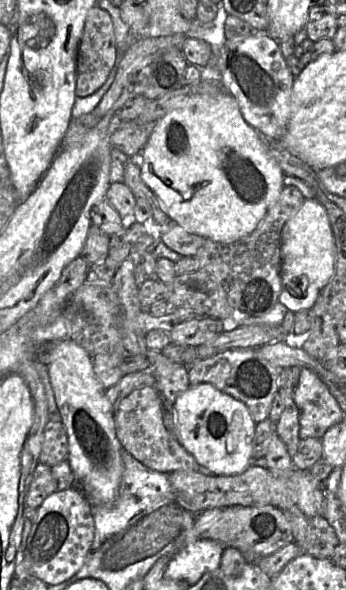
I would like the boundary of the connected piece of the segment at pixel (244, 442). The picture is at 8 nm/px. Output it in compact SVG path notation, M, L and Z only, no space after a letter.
M210 383L190 385L172 404L175 438L183 448L214 475L234 475L253 461L256 422L244 403Z

